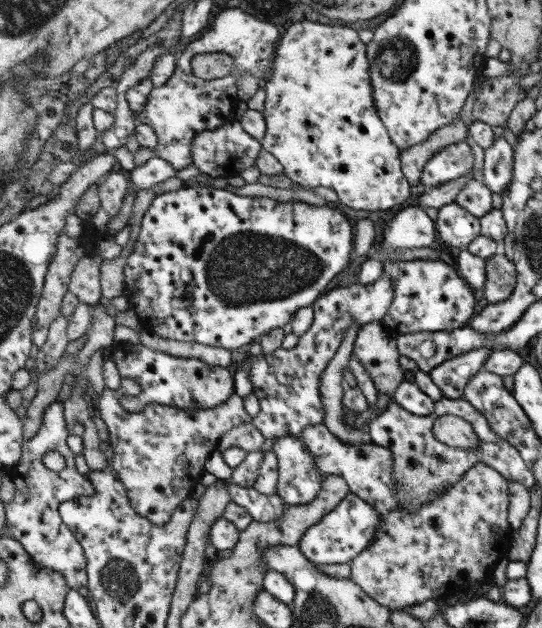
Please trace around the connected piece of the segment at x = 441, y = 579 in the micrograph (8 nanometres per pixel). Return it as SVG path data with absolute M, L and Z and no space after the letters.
M324 423L309 426L302 433L305 445L313 452L318 470L323 477L339 474L345 478L349 491L369 502L380 515L380 525L369 548L350 561L348 579L356 582L373 601L389 611L420 605L427 600L438 600L461 595L473 584L487 584L487 577L497 561L507 554L513 536L508 517L508 491L505 479L485 462L476 461L448 489L436 491L434 499L413 511L404 511L395 499L396 485L392 478L392 457L386 447L378 445L346 445Z

